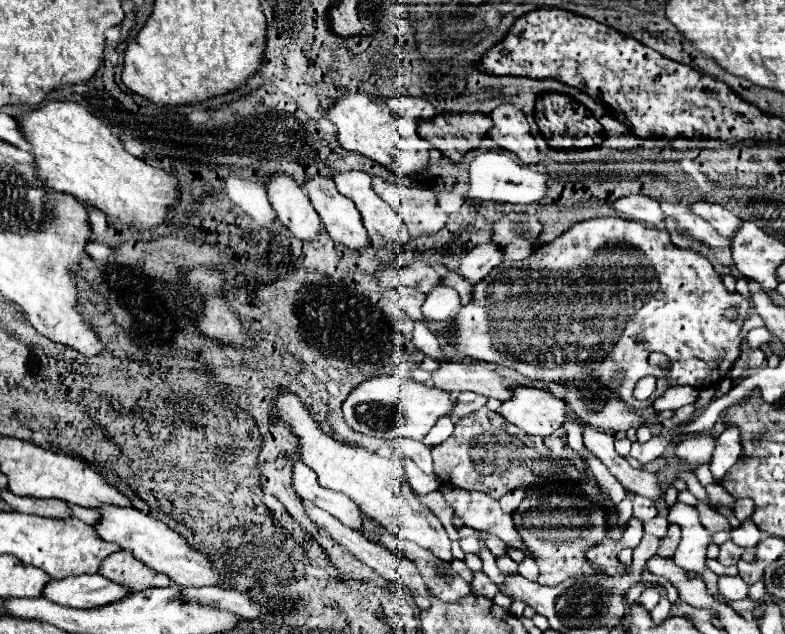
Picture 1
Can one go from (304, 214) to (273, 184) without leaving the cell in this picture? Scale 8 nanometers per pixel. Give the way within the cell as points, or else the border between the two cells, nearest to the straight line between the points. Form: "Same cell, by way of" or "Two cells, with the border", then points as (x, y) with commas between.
Same cell, by way of (287, 198)

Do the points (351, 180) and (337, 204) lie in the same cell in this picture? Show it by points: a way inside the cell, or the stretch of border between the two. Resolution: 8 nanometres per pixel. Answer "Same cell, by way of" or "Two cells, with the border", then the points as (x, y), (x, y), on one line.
Two cells, with the border (333, 178), (333, 184), (336, 184), (336, 189), (344, 197), (352, 200), (356, 209), (360, 212), (361, 220), (371, 241), (371, 246)

